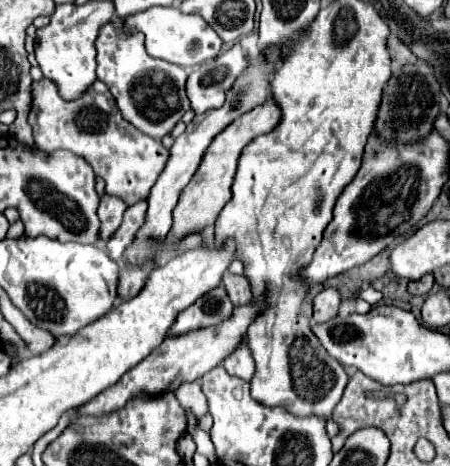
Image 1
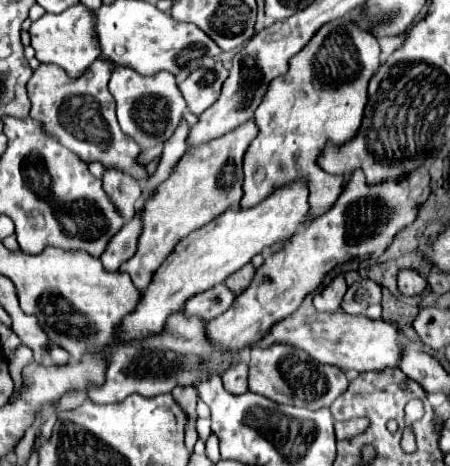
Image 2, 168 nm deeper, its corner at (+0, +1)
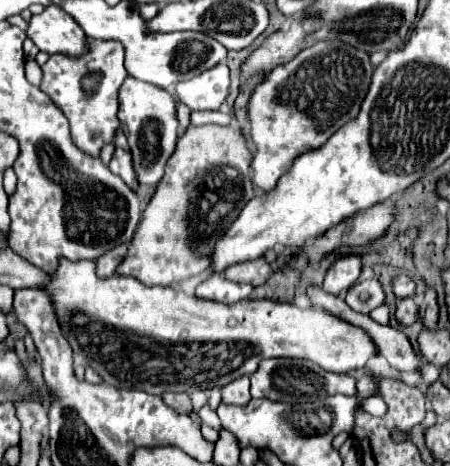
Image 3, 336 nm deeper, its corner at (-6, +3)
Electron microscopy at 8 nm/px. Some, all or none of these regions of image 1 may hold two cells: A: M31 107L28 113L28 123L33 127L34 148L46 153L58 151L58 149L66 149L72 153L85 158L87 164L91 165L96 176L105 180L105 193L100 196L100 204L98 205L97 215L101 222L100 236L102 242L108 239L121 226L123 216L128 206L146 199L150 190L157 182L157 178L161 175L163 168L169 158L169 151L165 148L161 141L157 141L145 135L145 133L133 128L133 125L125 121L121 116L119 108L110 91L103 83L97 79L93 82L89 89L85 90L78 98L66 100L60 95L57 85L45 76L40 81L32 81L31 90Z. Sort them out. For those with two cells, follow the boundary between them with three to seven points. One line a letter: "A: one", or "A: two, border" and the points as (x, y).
A: two, border (106, 192), (115, 194), (128, 205)

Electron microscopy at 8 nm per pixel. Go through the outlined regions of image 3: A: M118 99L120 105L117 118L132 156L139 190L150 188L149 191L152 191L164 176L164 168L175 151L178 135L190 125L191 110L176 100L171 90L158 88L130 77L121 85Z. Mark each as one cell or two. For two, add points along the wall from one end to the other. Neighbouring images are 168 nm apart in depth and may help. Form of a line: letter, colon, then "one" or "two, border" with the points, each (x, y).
A: two, border (177, 100), (175, 102), (175, 117), (179, 133)

